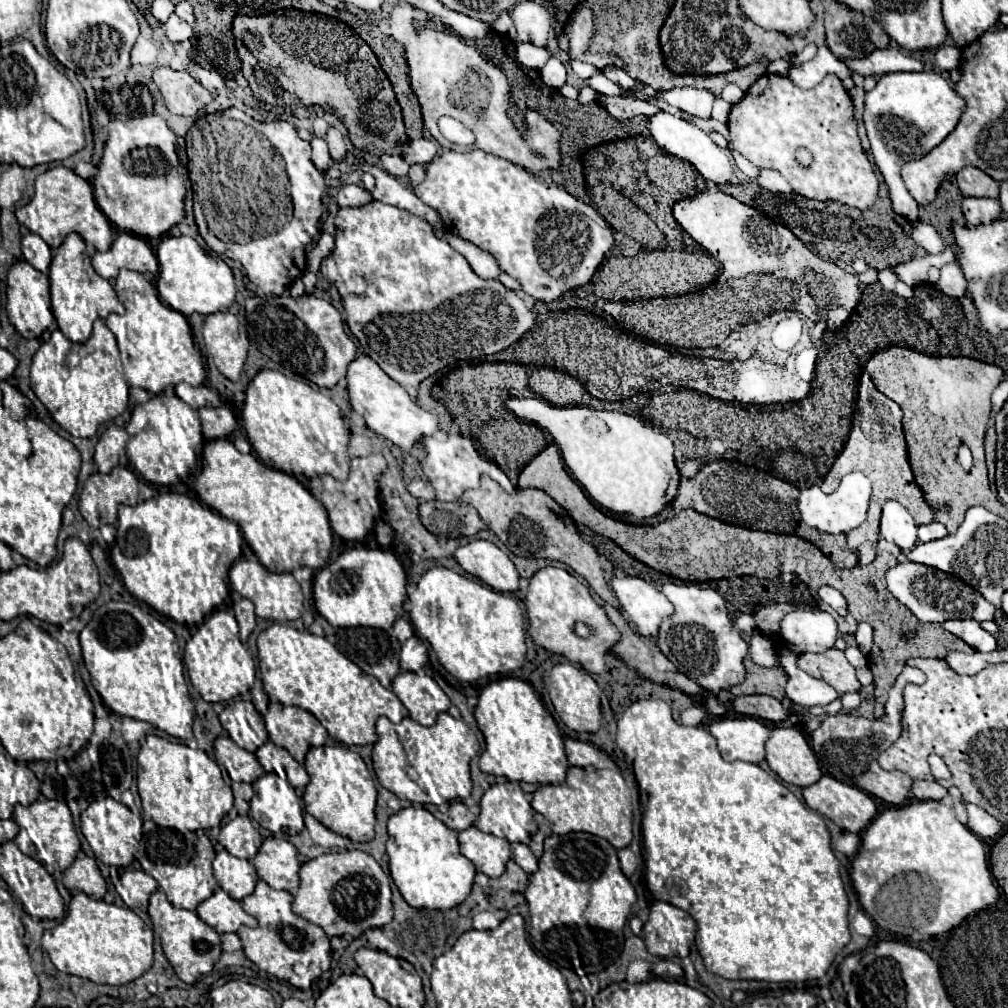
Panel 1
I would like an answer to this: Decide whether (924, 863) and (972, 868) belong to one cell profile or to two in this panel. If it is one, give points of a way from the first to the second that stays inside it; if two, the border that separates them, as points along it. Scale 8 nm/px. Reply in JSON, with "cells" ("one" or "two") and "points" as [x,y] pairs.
{"cells":"one","points":[[948,860]]}

